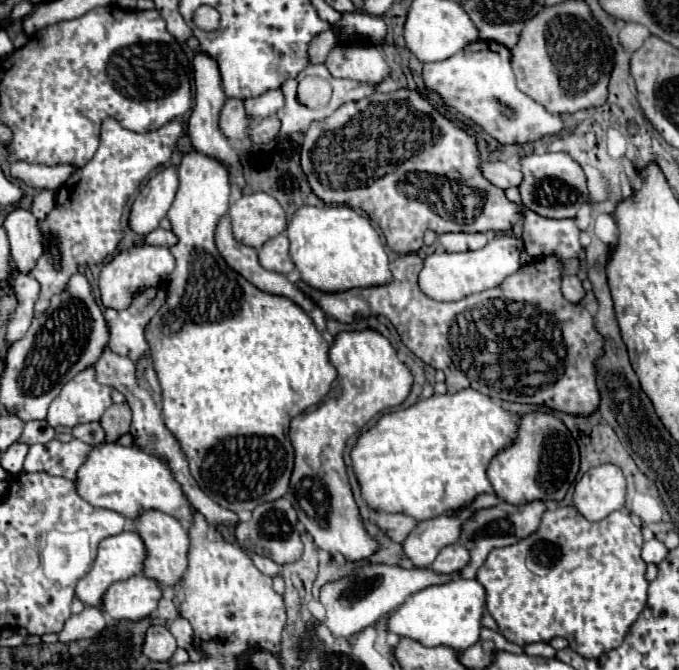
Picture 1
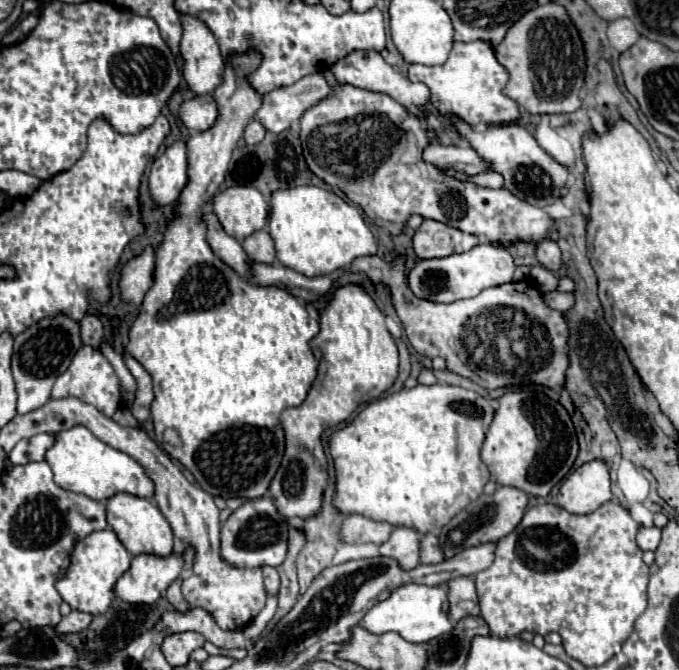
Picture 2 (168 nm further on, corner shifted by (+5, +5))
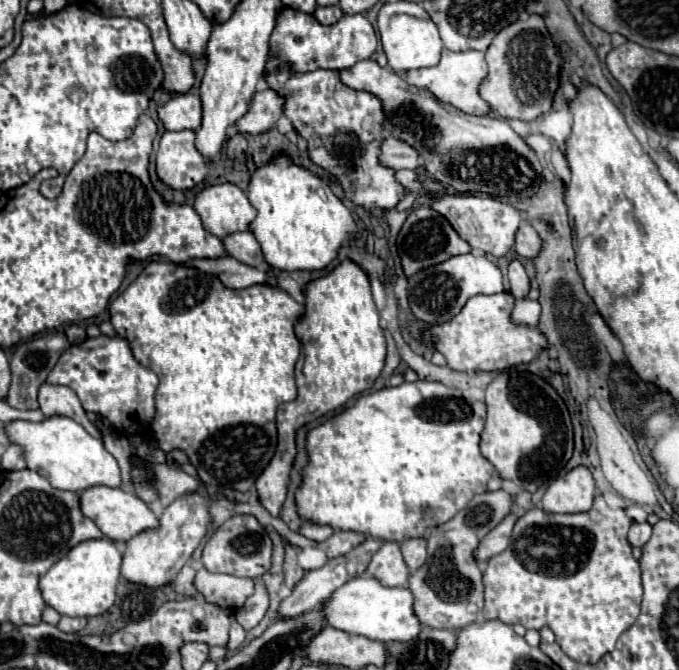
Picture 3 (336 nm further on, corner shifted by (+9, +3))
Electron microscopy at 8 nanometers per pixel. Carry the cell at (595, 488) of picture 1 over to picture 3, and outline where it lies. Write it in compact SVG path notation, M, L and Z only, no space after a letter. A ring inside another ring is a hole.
M578 466L568 474L558 476L548 486L542 506L554 514L588 512L596 496L596 482L586 466Z

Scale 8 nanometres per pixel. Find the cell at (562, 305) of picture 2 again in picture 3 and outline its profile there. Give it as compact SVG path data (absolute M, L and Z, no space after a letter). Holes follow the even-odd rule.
M530 298L516 300L516 308L514 308L512 318L514 318L514 322L536 326L538 320L540 320L540 302L538 300L530 300Z

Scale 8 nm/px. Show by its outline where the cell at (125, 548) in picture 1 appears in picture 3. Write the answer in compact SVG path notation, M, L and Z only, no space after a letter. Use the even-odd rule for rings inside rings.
M84 540L40 578L42 596L46 604L58 610L62 616L100 616L114 604L116 584L120 578L120 564L122 554L112 540Z

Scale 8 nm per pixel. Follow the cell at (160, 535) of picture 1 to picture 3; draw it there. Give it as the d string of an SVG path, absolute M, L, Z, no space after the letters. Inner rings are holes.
M94 486L94 488L84 490L82 492L82 512L84 516L96 522L96 526L104 532L106 538L116 540L116 542L128 542L148 528L158 528L158 518L148 508L148 504L142 502L134 492L124 492L122 488Z

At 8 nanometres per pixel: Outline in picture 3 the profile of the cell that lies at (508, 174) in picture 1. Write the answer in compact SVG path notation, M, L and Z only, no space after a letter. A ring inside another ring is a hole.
M386 136L382 142L380 162L394 170L400 170L400 168L416 170L422 164L416 148L412 148L408 142L404 142L400 138L392 138L392 136Z

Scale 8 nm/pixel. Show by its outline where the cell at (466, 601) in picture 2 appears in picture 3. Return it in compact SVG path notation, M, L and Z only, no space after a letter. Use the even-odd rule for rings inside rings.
M496 490L484 492L470 500L468 508L460 510L452 520L436 526L428 536L428 562L410 576L410 590L416 598L414 610L422 624L430 628L458 630L476 620L484 606L482 588L482 568L474 562L472 552L478 540L486 536L494 526L498 526L504 516L512 512L514 496Z

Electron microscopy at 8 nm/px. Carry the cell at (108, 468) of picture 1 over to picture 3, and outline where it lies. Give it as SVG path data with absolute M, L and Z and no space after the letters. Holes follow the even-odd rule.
M52 416L42 422L14 420L6 424L6 434L12 442L24 446L26 464L58 490L84 492L94 486L122 488L122 474L116 458L104 448L102 440L92 438L78 422L66 416Z

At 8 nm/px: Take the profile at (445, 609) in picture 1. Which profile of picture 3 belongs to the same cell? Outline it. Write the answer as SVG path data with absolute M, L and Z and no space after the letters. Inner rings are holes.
M352 578L328 598L324 610L330 626L378 642L408 642L414 640L424 628L414 612L414 596L410 588L388 588L380 584L376 578Z

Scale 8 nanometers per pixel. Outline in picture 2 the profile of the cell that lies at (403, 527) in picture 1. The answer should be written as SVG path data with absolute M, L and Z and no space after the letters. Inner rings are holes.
M348 516L340 526L340 538L348 544L382 544L392 532L390 524L374 522L366 516Z

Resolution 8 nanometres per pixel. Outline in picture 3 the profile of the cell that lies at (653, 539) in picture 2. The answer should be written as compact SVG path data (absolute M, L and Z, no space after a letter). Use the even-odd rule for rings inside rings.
M634 522L634 524L630 526L628 540L630 540L632 546L642 548L642 546L650 540L650 536L652 536L652 526L650 526L648 522L644 522L644 524L636 524L636 522Z

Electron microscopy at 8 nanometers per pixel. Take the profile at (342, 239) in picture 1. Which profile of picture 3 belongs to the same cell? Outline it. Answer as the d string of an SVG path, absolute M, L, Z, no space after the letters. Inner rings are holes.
M278 156L272 164L252 174L248 198L258 210L250 230L262 246L264 260L276 270L324 270L338 256L346 240L360 238L350 210L334 196L330 186L292 164L286 156Z

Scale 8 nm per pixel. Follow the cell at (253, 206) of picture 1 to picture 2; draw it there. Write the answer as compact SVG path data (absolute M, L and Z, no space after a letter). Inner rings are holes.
M232 186L212 198L212 210L226 234L242 242L248 234L266 228L268 202L250 186Z

